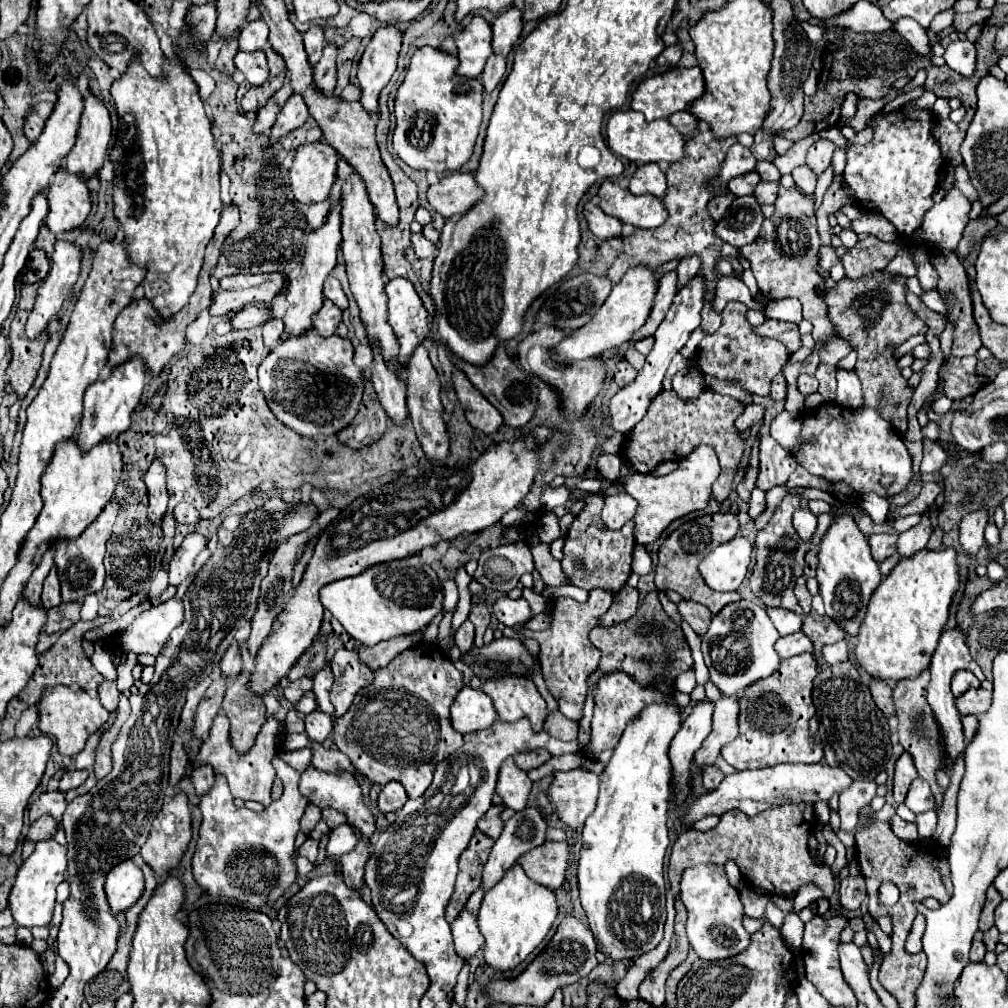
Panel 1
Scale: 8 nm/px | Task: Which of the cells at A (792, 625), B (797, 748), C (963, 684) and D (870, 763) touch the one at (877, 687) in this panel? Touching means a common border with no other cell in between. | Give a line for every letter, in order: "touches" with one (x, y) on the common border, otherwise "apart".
A: apart
B: apart
C: apart
D: touches (874, 701)

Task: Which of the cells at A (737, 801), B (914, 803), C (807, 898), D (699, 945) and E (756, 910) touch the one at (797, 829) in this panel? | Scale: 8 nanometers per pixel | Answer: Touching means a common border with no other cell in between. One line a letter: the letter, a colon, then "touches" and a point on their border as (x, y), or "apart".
A: touches (747, 814)
B: apart
C: touches (813, 883)
D: touches (695, 866)
E: touches (759, 888)

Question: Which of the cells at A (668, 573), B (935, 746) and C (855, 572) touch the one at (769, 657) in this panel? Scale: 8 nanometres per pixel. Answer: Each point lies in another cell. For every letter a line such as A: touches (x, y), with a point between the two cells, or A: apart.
A: touches (726, 605)
B: apart
C: apart

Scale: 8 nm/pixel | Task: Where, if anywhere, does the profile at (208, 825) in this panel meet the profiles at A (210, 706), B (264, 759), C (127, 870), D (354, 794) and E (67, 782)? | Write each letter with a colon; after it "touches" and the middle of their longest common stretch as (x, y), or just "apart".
A: apart
B: touches (227, 783)
C: apart
D: touches (300, 791)
E: apart

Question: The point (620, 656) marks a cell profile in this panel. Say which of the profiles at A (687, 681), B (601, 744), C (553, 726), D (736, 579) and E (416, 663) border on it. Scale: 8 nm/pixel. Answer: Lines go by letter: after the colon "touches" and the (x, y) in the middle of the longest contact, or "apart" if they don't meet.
A: touches (678, 676)
B: touches (630, 675)
C: apart
D: apart
E: apart

